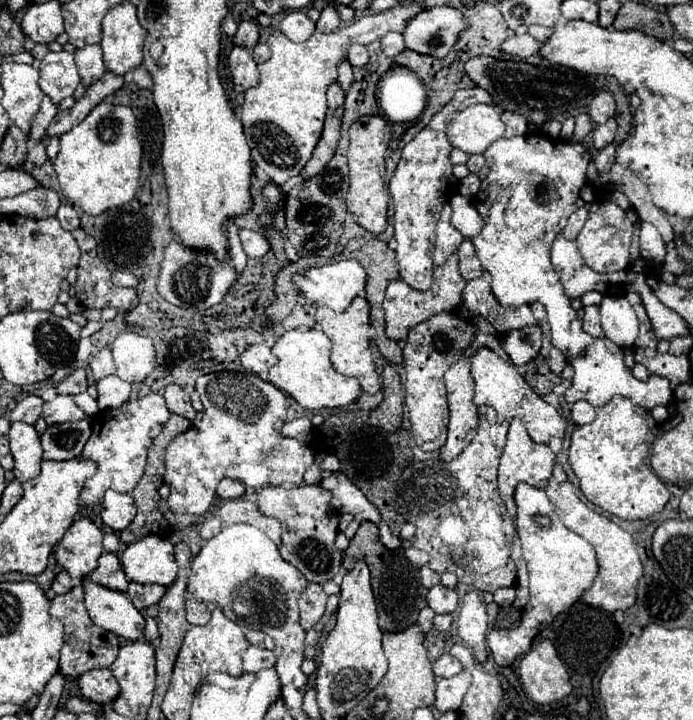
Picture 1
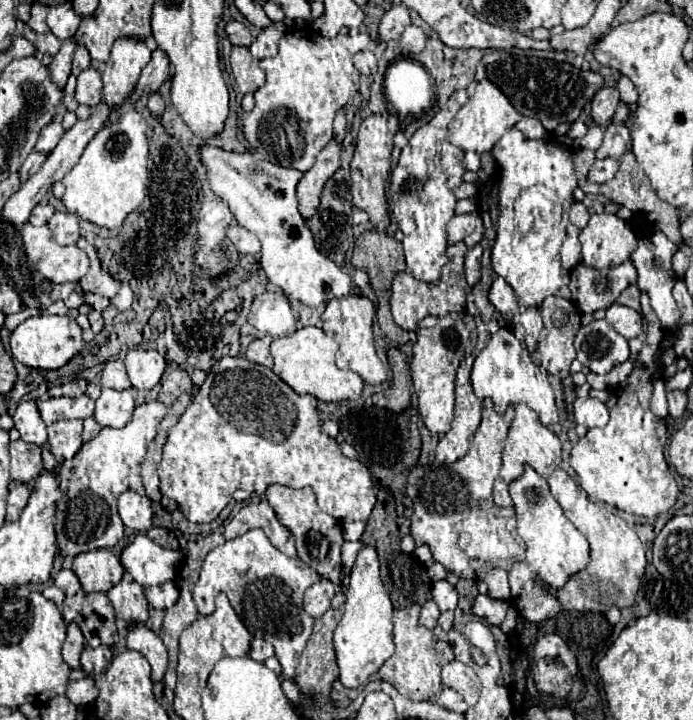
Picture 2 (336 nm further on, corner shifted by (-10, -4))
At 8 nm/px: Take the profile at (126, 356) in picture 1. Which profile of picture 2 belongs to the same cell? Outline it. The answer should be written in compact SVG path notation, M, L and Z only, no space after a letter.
M132 349L126 355L124 363L126 363L128 379L138 391L148 391L148 389L156 387L166 369L166 361L158 351Z

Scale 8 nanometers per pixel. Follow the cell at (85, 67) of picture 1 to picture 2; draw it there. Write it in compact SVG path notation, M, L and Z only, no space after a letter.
M86 69L78 75L78 85L74 91L74 97L80 105L94 107L100 103L100 93L102 93L102 77L100 71L96 69Z

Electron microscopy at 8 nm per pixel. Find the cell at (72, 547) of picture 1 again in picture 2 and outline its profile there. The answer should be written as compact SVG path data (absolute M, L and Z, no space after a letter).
M110 549L80 553L72 563L72 571L78 575L84 593L108 593L124 575L120 559Z

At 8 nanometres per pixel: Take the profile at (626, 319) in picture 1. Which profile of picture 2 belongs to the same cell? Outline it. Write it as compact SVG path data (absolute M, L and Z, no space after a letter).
M614 303L606 309L606 321L626 339L638 337L642 333L642 317L638 315L638 311L620 303Z

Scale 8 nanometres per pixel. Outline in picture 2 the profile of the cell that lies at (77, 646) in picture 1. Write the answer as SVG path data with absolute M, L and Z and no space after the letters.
M78 591L74 597L64 599L62 603L62 615L66 621L76 621L84 633L86 645L98 647L98 645L112 645L118 641L116 633L116 615L114 607L110 605L110 599L104 593L84 593Z

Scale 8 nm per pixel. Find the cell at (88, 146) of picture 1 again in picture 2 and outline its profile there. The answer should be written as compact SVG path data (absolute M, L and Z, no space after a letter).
M134 109L126 111L126 113L118 113L118 117L110 117L106 121L106 125L94 135L94 139L86 145L80 161L74 165L74 169L70 173L64 175L62 183L66 187L62 203L64 207L78 215L84 221L90 221L98 227L106 227L106 229L118 229L122 227L124 219L138 209L138 205L142 203L144 195L146 195L146 185L149 182L149 145L146 141L146 121L142 119L142 115Z

